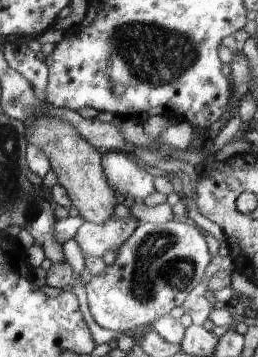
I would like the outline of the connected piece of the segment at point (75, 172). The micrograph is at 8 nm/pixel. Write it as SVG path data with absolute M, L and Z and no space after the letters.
M37 116L29 128L26 128L25 138L28 144L37 146L51 164L51 170L58 174L58 184L67 190L71 202L84 221L93 224L105 224L107 220L115 220L115 206L123 203L121 197L107 184L102 166L102 152L81 138L77 130L65 120L53 116Z

